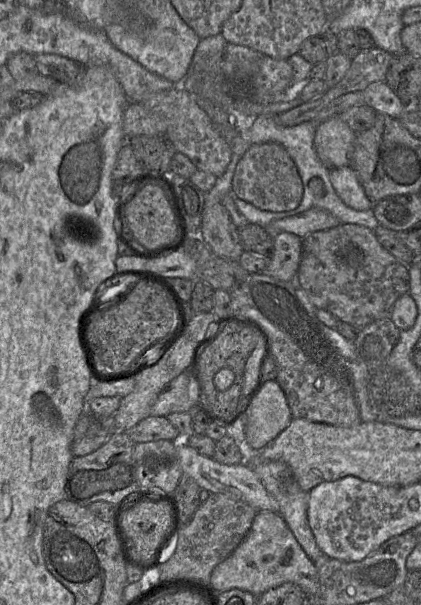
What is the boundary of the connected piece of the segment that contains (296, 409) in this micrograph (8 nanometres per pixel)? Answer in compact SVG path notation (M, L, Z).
M252 274L236 289L228 292L232 314L257 325L267 335L270 342L269 355L275 360L277 366L276 381L286 396L293 418L342 427L363 422L355 401L348 361L330 342L324 332L326 326L317 318L314 305L301 289L296 290L290 281L281 281L267 274Z

